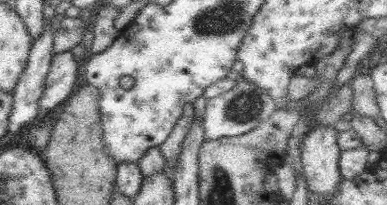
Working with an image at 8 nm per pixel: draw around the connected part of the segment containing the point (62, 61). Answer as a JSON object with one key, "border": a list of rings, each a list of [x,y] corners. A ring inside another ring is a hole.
{"border":[[[71,50],[54,53],[43,93],[39,97],[39,113],[48,113],[65,101],[72,93],[76,79],[78,79],[78,64]]]}

